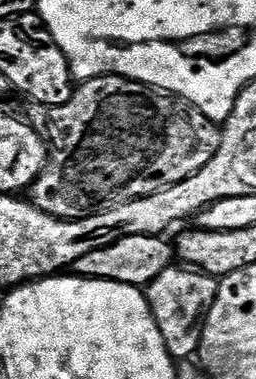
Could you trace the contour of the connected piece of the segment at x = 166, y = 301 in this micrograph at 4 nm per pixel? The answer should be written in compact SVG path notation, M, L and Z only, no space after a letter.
M179 264L168 266L165 272L161 272L161 276L154 278L145 287L153 320L157 320L157 328L161 328L165 348L172 358L191 360L198 355L205 320L209 316L209 308L213 308L213 300L217 300L218 287L219 279L211 274L204 274L198 268L184 268Z

